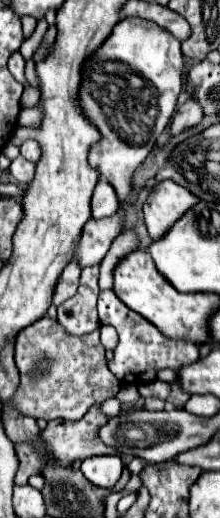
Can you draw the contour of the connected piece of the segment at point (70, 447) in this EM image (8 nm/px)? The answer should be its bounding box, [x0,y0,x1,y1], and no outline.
[41,405,115,467]

